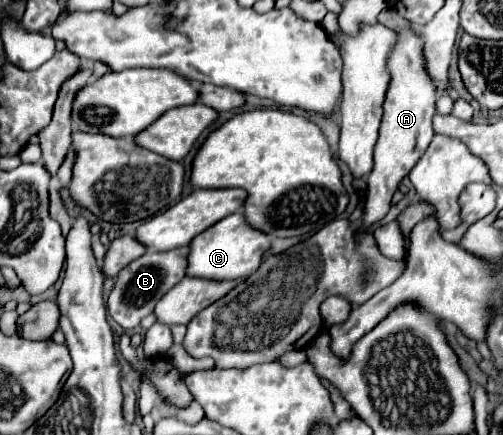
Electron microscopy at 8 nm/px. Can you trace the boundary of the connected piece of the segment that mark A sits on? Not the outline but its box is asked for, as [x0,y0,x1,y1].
[364,29,436,223]

